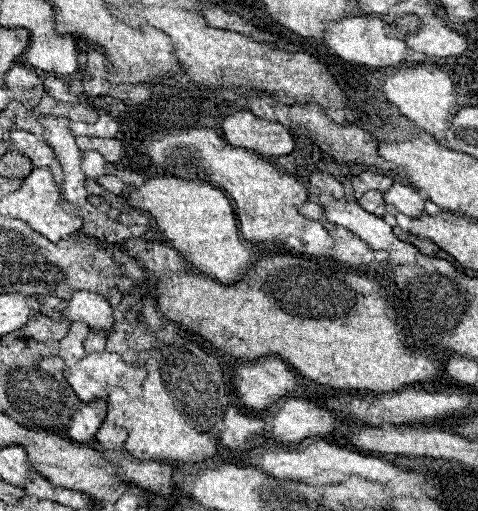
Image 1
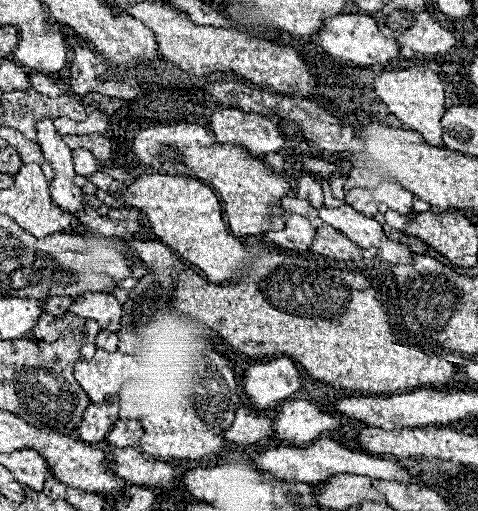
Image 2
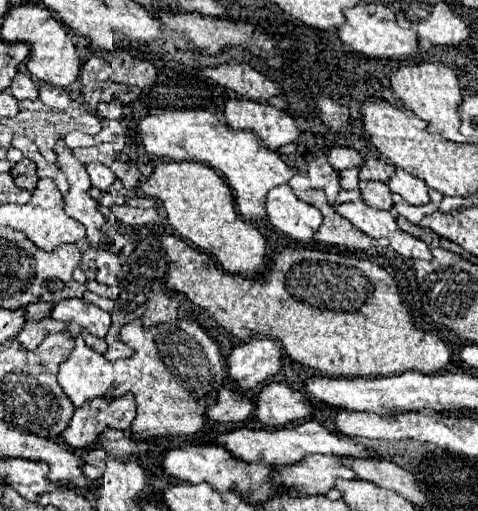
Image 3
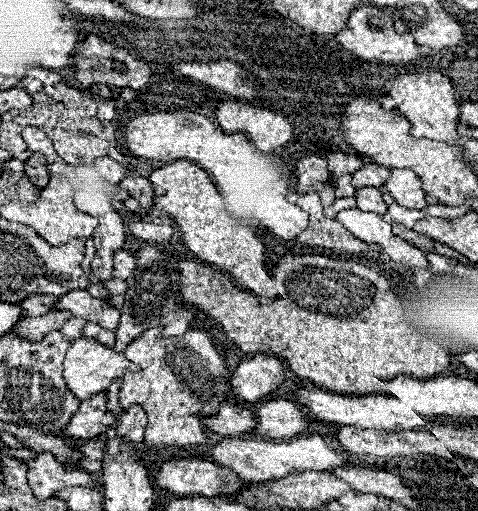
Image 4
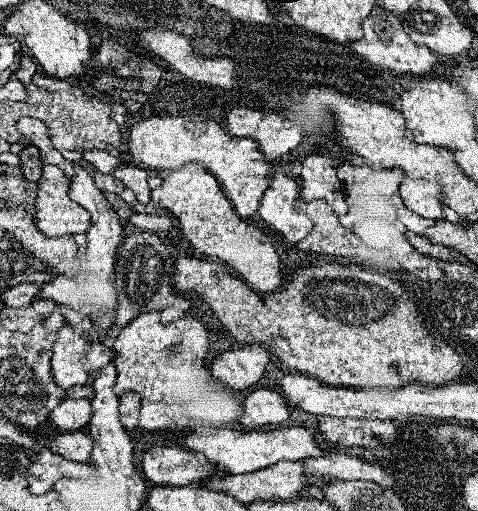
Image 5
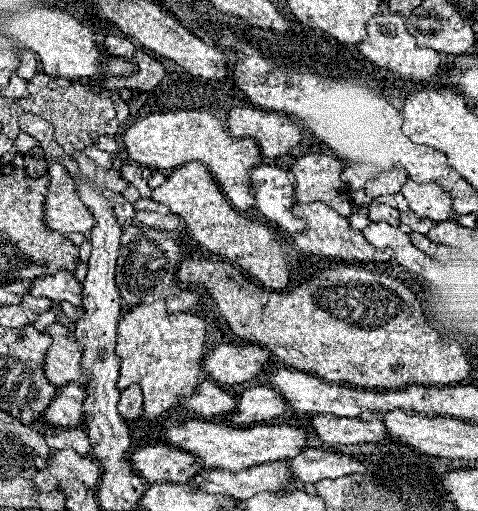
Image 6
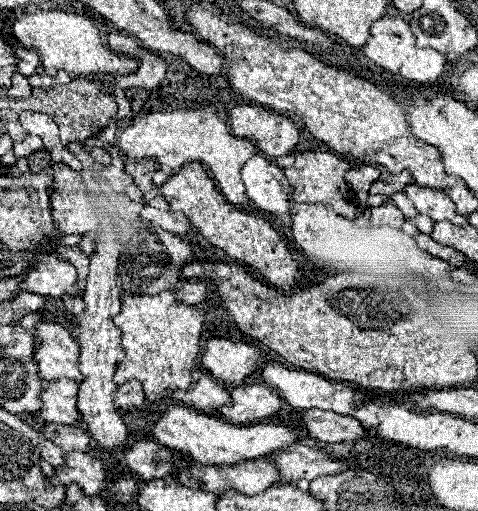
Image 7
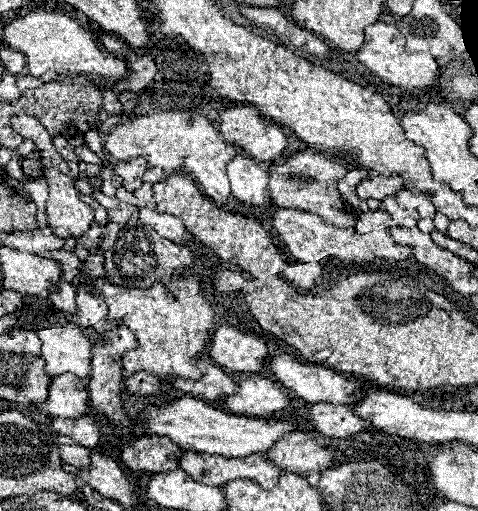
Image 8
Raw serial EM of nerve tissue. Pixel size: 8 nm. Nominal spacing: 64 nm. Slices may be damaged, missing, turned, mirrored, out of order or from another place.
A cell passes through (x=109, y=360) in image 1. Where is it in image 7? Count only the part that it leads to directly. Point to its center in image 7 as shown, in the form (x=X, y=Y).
(x=58, y=356)

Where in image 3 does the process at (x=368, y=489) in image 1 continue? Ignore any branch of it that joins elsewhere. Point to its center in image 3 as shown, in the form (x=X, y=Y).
(x=317, y=477)

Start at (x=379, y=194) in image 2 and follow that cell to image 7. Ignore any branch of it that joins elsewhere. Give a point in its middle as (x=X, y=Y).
(x=432, y=203)

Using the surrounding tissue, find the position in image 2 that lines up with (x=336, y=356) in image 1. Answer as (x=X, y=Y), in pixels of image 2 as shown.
(x=348, y=359)

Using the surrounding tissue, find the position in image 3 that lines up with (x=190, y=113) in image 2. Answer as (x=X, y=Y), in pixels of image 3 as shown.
(x=202, y=105)

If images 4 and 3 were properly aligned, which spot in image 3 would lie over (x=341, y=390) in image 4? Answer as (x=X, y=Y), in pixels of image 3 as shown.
(x=333, y=372)

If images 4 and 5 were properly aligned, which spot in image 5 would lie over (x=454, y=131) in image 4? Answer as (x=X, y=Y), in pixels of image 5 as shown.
(x=462, y=138)

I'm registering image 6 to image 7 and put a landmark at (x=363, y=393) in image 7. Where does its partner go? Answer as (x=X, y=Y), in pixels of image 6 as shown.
(x=363, y=393)

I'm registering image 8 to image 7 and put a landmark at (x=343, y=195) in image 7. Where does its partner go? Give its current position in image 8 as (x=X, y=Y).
(x=330, y=199)

